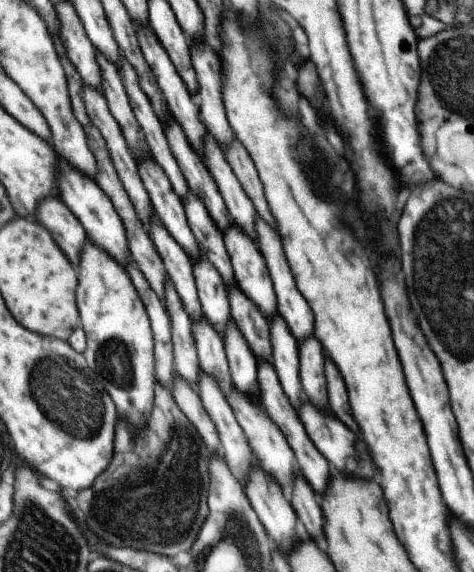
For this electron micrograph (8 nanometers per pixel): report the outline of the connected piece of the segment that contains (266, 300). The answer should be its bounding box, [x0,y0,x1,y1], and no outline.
[222,224,276,317]

